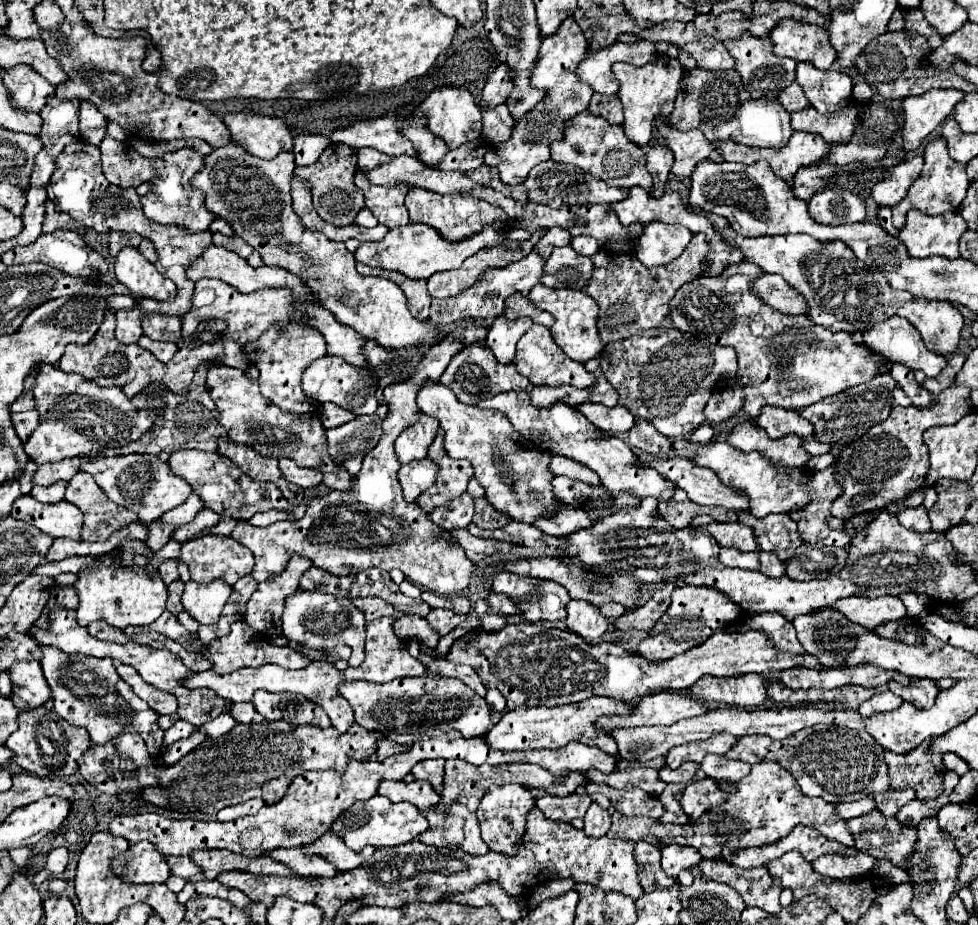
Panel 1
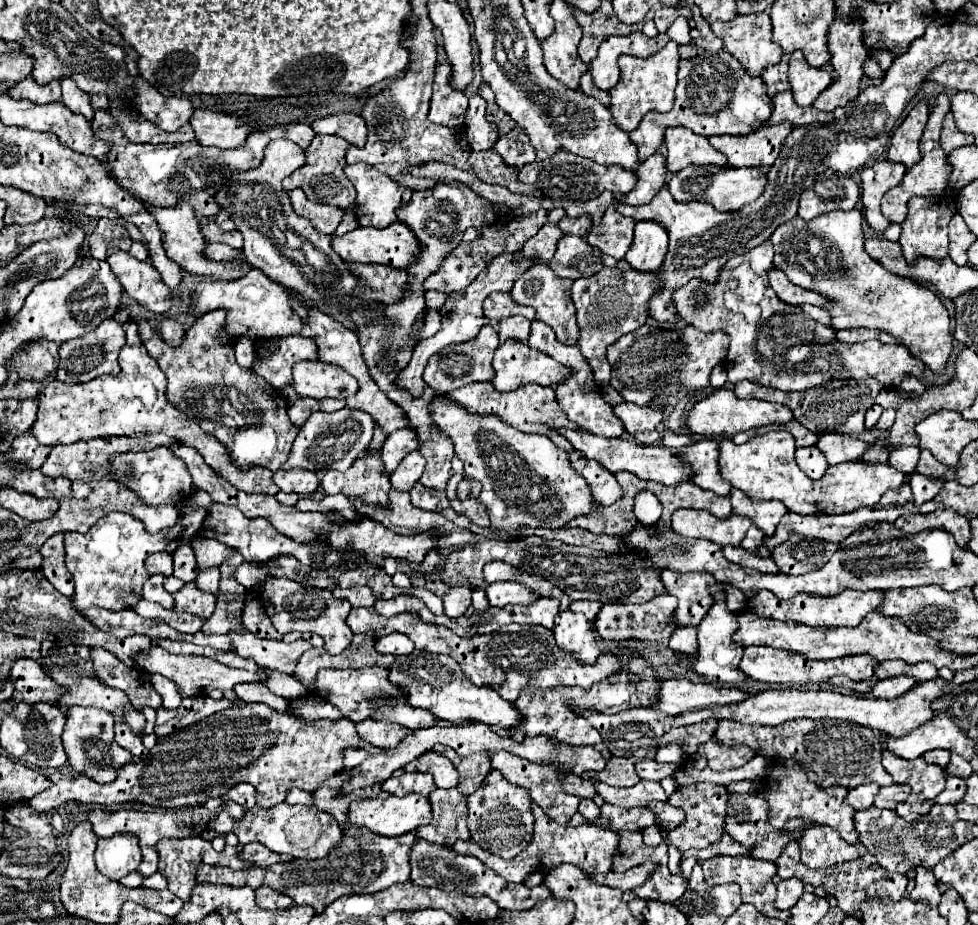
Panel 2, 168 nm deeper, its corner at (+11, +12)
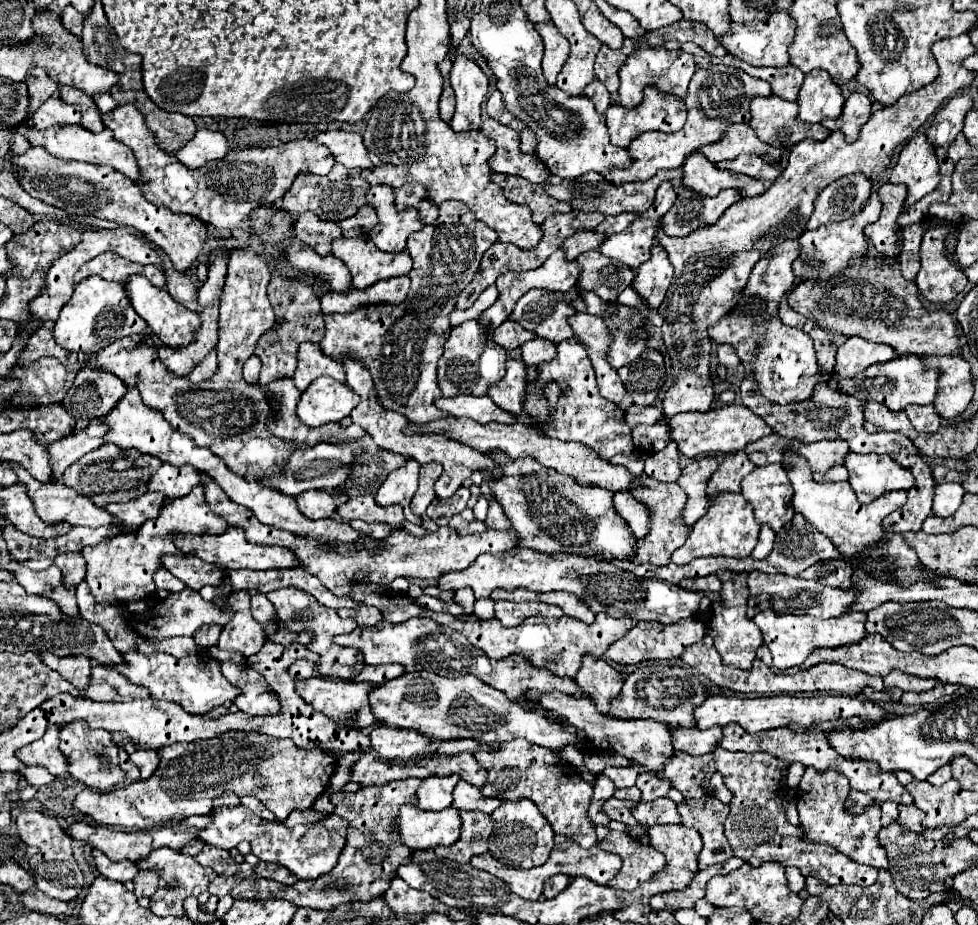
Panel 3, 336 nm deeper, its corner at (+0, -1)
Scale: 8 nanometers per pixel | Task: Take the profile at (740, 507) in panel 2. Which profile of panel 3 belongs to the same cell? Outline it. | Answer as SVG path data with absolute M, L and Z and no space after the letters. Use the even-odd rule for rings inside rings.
M779 464L755 468L747 478L743 478L741 494L747 498L747 502L751 502L755 520L759 524L771 526L775 534L779 534L783 526L791 522L793 510L789 506L789 500L793 496L793 488Z

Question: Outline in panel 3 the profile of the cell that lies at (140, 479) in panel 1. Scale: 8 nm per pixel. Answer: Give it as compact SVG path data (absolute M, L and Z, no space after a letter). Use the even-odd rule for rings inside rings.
M163 464L149 480L147 490L149 492L163 492L167 496L167 500L185 496L191 492L193 486L199 484L199 472L195 472L195 468L191 466L171 466L171 464Z

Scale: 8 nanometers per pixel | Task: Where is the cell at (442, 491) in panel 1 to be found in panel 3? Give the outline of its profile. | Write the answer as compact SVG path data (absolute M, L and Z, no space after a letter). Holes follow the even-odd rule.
M443 202L439 204L439 216L435 224L425 226L419 232L413 232L407 240L407 250L413 258L413 268L409 272L411 276L411 290L407 294L407 300L399 306L363 306L349 314L325 314L325 338L321 340L321 350L331 356L339 358L341 354L351 352L357 360L361 360L373 376L375 390L379 396L379 402L395 412L401 412L411 422L427 424L431 420L441 420L447 416L447 412L439 412L435 408L435 400L441 398L441 392L437 388L437 360L443 354L443 344L449 338L451 326L449 326L449 312L455 308L457 294L473 280L483 252L497 240L497 232L487 228L483 222L479 222L473 212L463 202Z

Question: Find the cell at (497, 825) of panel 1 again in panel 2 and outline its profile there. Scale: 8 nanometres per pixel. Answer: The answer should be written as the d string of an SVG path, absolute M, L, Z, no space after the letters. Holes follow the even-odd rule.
M490 771L484 783L472 795L468 795L468 829L472 833L472 841L476 841L492 855L504 859L516 857L532 841L534 815L530 805L532 799L528 795L528 789L506 781L500 771Z

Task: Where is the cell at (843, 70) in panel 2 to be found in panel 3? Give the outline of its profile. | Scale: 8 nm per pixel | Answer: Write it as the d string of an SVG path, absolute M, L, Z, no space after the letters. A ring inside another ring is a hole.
M855 92L845 100L845 106L843 106L843 112L839 118L835 118L835 120L827 118L821 124L825 128L829 128L831 132L841 130L847 140L855 140L859 136L859 128L869 120L869 116L871 116L869 96Z

